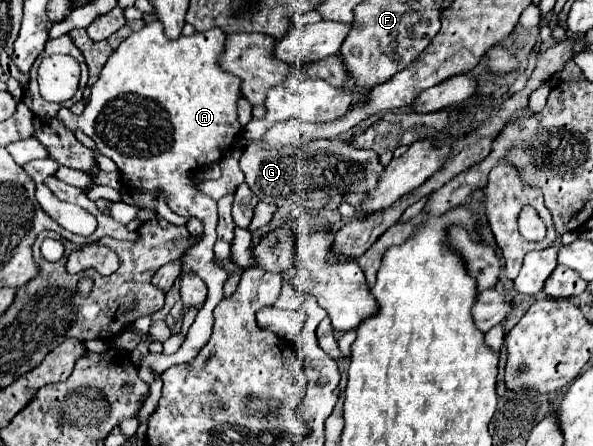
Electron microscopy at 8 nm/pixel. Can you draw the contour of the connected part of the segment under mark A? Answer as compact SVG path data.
M153 19L151 23L147 23L141 31L131 33L131 37L127 37L113 53L113 57L109 57L109 61L105 63L105 69L99 75L99 81L91 87L91 95L89 101L85 105L85 111L81 115L75 115L71 109L61 107L57 113L57 119L61 121L61 125L69 131L83 131L87 137L91 137L99 151L103 155L107 155L109 159L113 159L121 171L123 183L131 189L139 189L139 191L163 191L167 195L167 205L183 217L197 217L205 223L205 237L199 245L193 245L191 249L187 249L181 257L181 271L183 273L195 273L199 275L205 285L209 287L209 297L203 305L203 309L197 313L195 323L189 327L187 339L181 345L181 349L173 355L145 355L141 359L141 367L151 369L153 377L161 377L161 373L165 369L169 369L171 365L179 365L179 363L187 363L191 361L199 349L209 341L211 337L211 327L213 327L213 309L215 305L223 299L223 285L227 281L227 271L215 263L215 253L213 253L213 245L217 241L217 233L215 233L215 225L217 225L217 201L215 199L205 199L203 193L199 189L195 189L189 183L189 175L203 165L211 165L215 161L219 161L225 153L225 149L229 149L235 143L235 137L241 133L241 125L237 121L237 101L243 97L241 95L241 79L235 77L229 71L223 71L219 65L219 57L225 49L225 39L227 33L221 27L211 27L209 31L195 31L191 37L181 35L179 39L169 39L165 35L165 27L161 25L161 21Z

